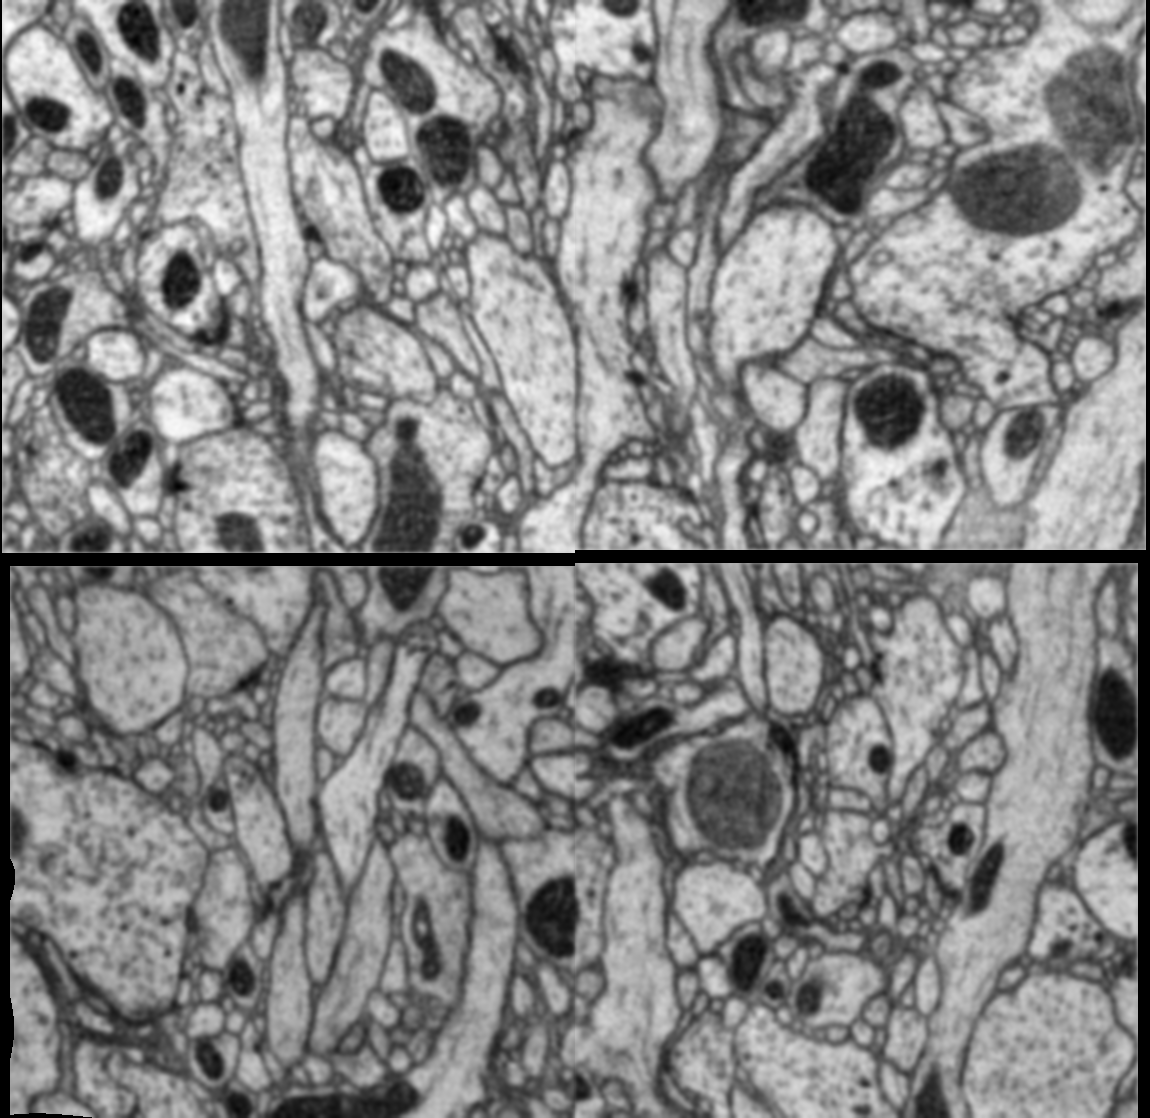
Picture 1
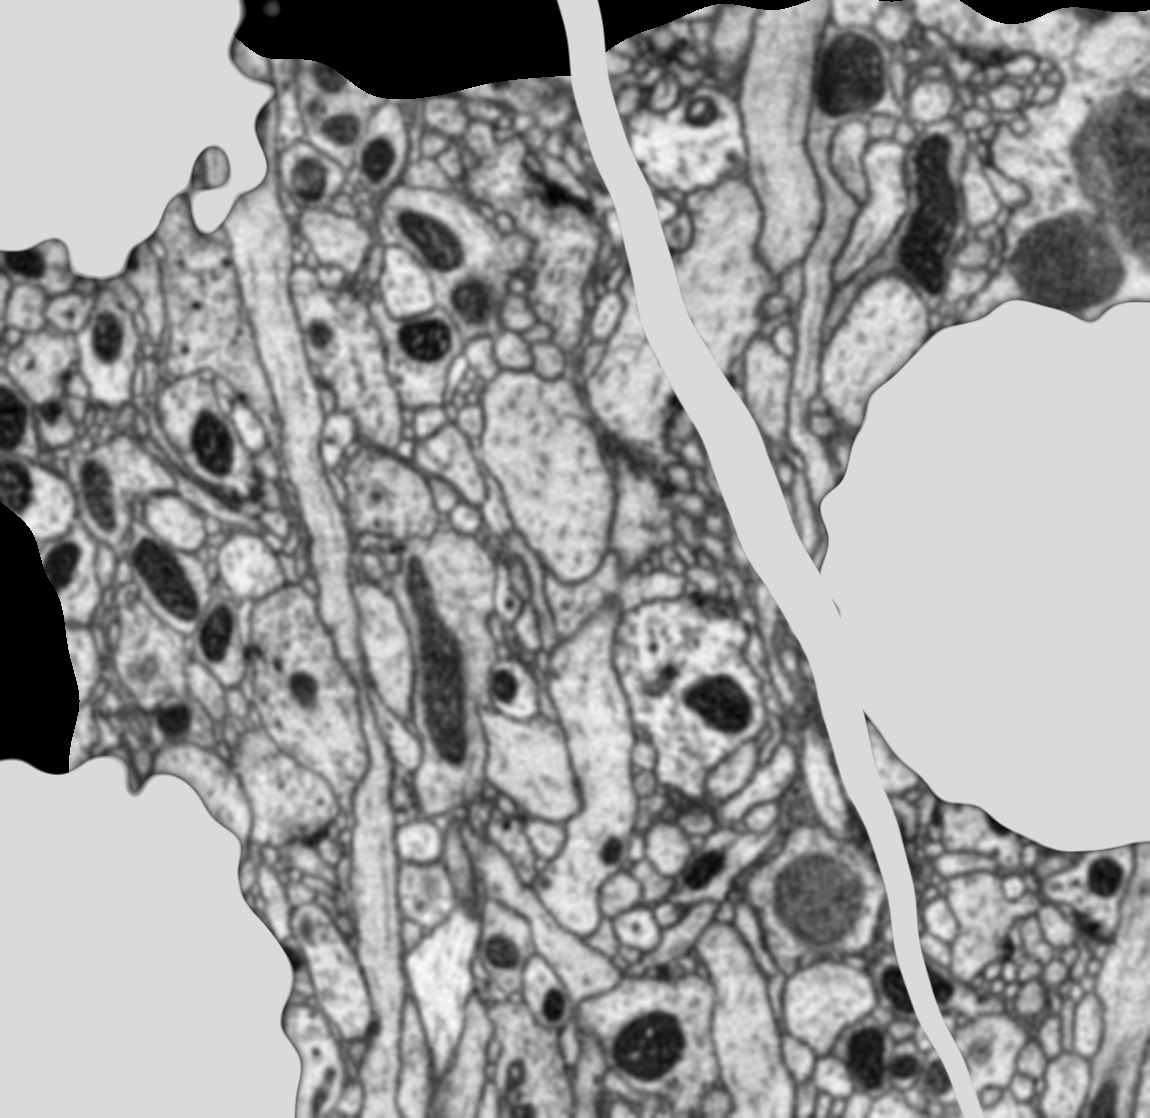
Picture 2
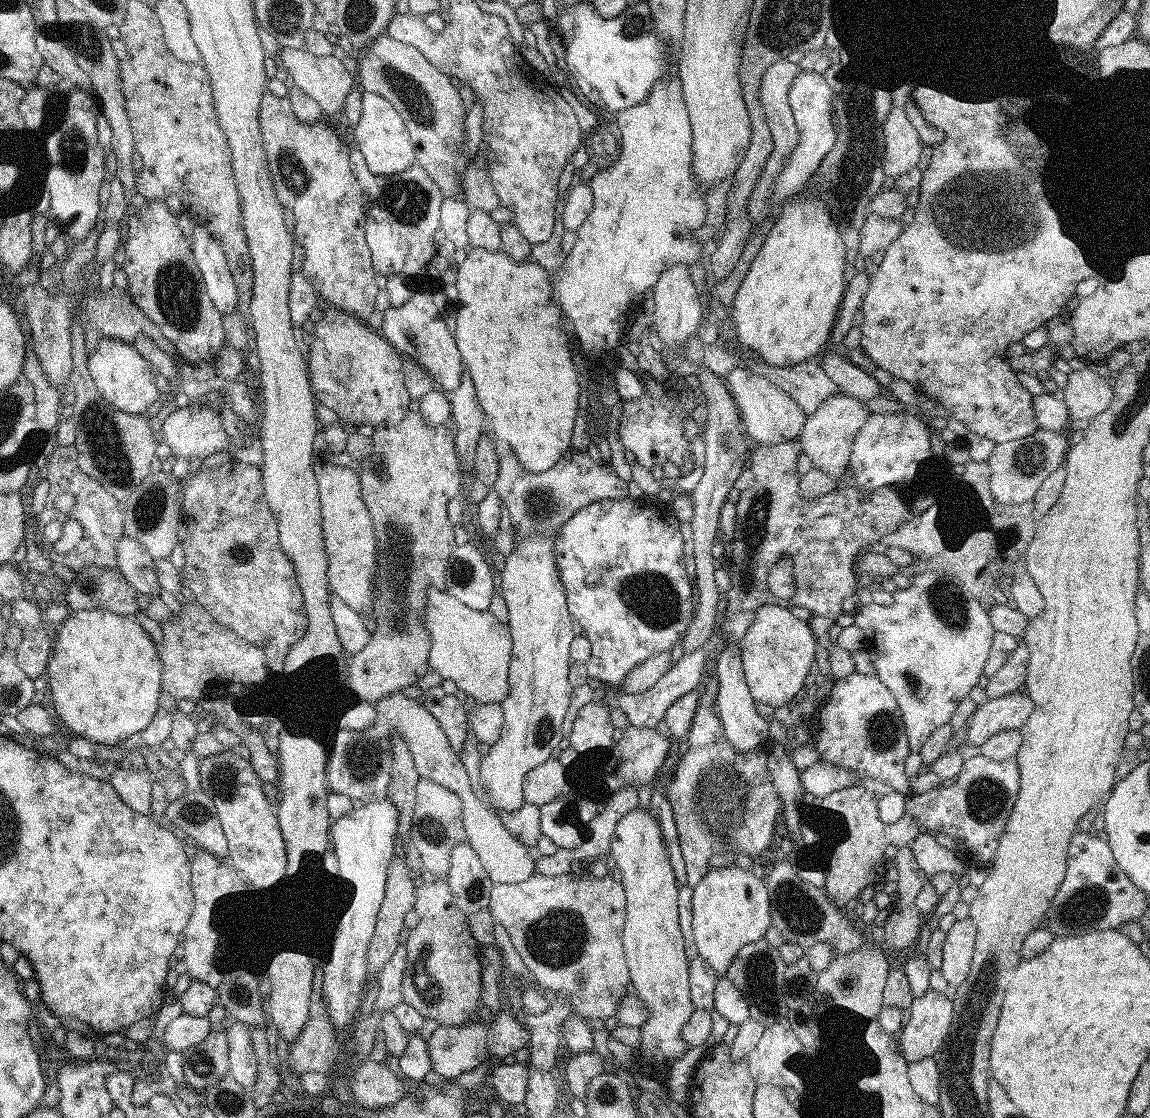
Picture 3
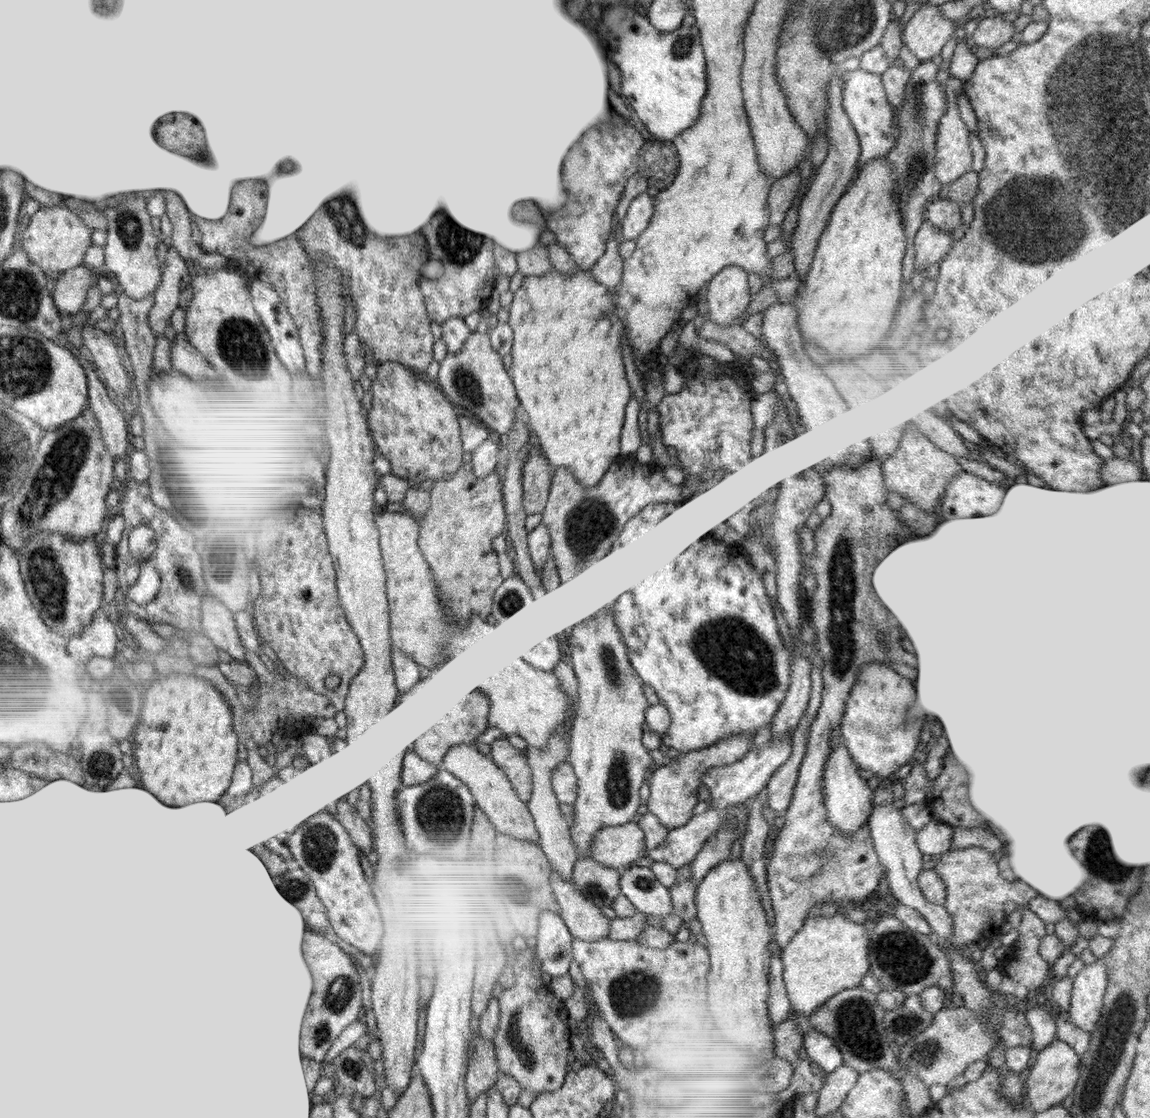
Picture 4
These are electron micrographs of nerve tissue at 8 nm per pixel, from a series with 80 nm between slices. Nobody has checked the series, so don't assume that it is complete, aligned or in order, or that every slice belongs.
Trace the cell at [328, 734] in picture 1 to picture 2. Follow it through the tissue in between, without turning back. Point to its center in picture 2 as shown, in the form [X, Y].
[426, 894]

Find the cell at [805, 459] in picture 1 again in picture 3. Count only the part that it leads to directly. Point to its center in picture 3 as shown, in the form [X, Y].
[829, 431]

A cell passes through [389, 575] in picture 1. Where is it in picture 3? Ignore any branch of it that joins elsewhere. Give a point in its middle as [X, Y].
[411, 476]

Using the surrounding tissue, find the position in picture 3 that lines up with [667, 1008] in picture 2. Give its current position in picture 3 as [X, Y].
[581, 903]

